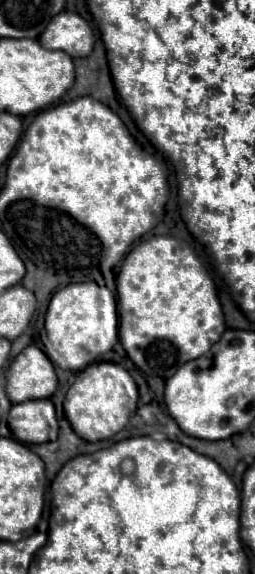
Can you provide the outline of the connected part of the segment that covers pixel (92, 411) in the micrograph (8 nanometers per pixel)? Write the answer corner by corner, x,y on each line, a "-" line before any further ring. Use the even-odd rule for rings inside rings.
95,362
91,366
87,366
85,370
81,370
77,374
75,384
69,388
69,392
65,396
65,416
71,422
77,436
81,436
83,440
89,440
89,442
99,442
99,440
111,438
113,434
117,434
119,430
125,428
125,424
129,422
129,416
137,408
138,399
137,385
123,366
113,364
113,362

